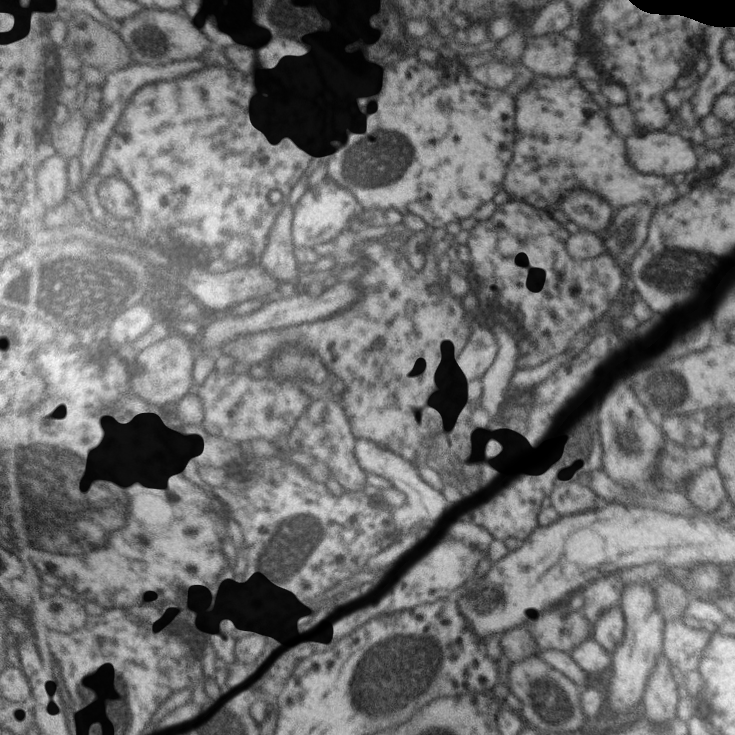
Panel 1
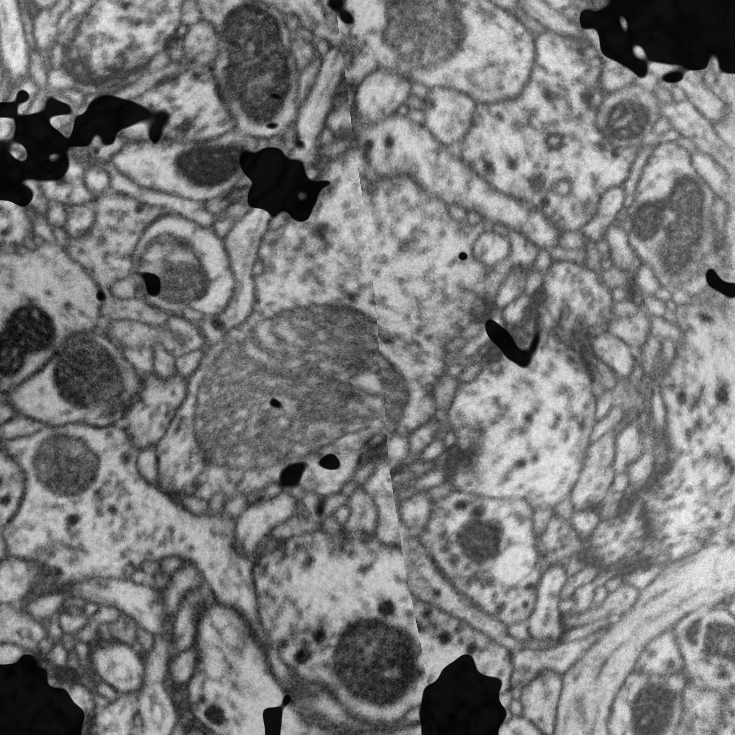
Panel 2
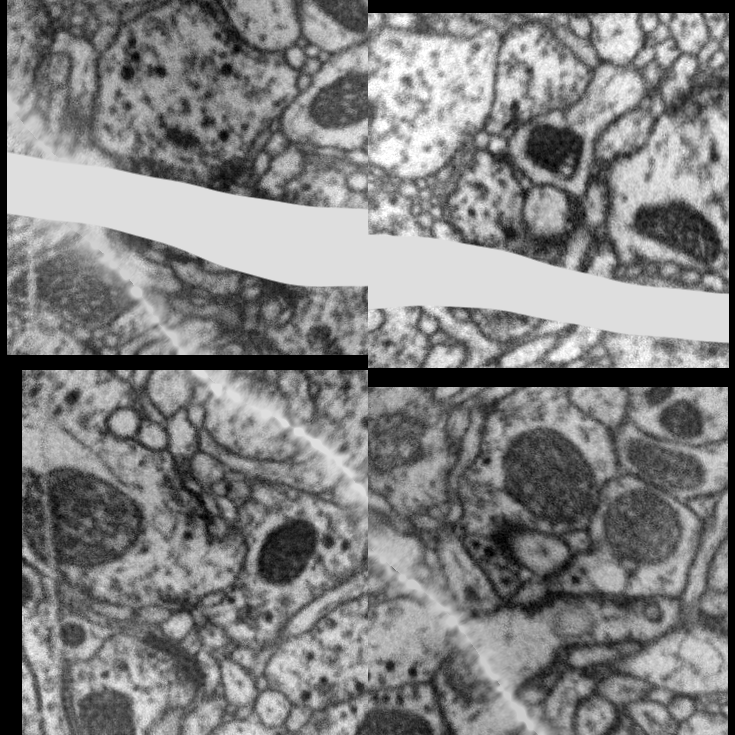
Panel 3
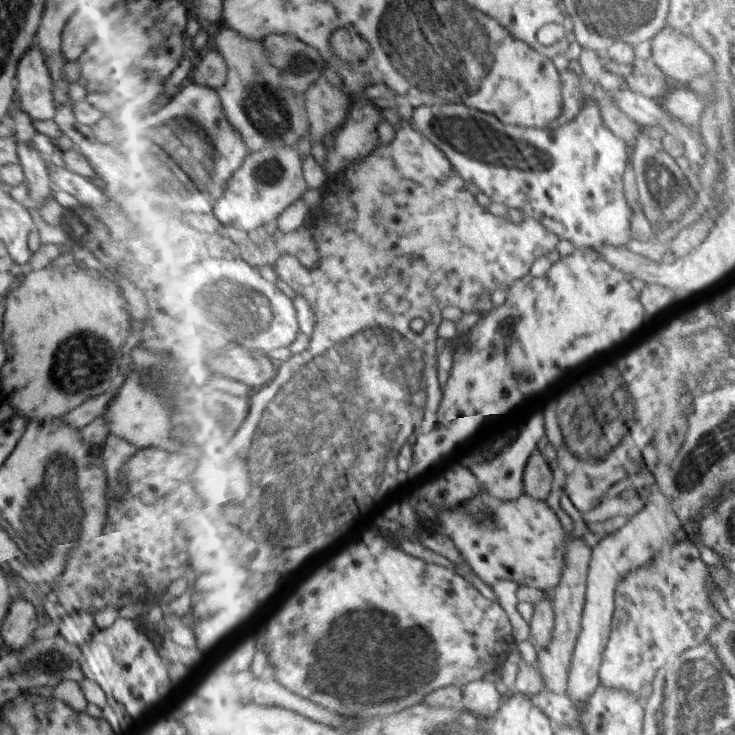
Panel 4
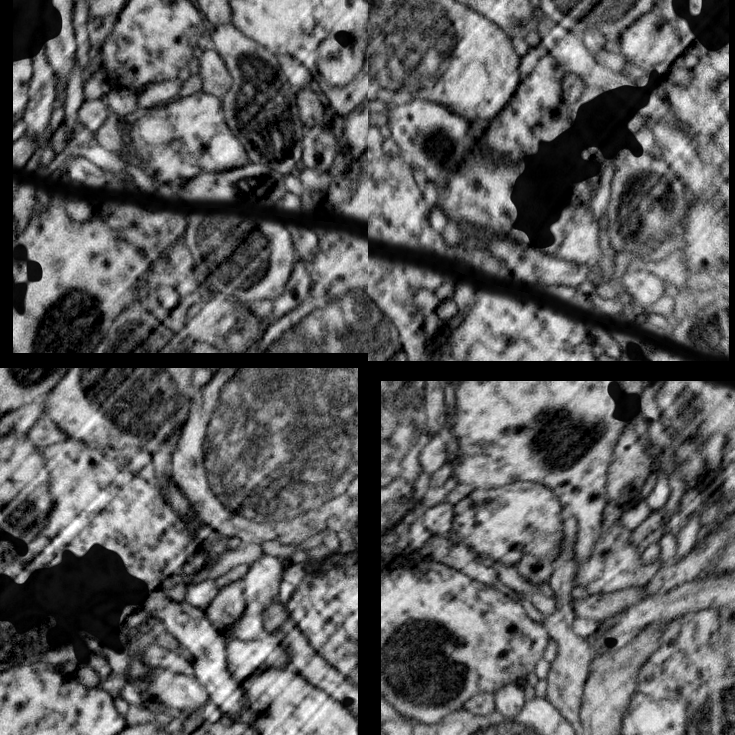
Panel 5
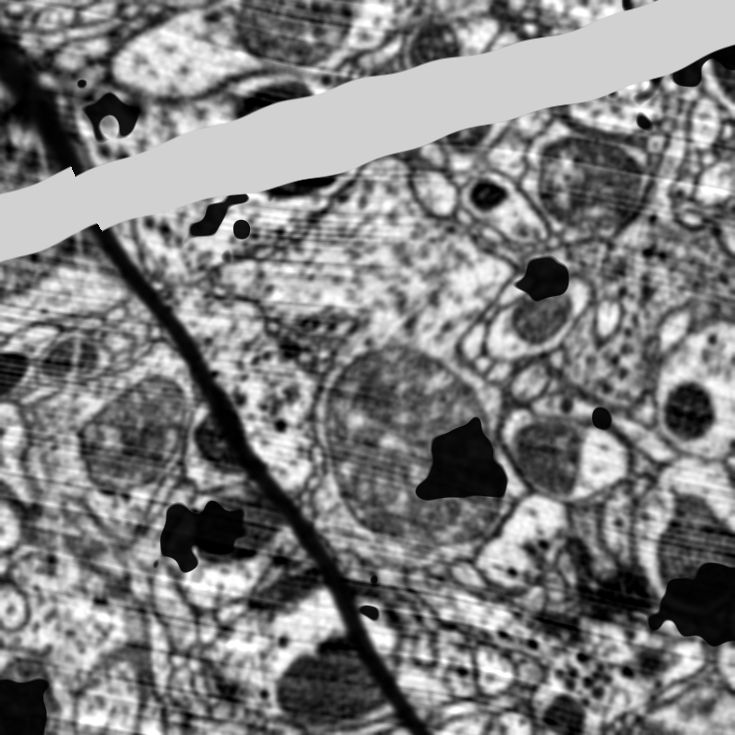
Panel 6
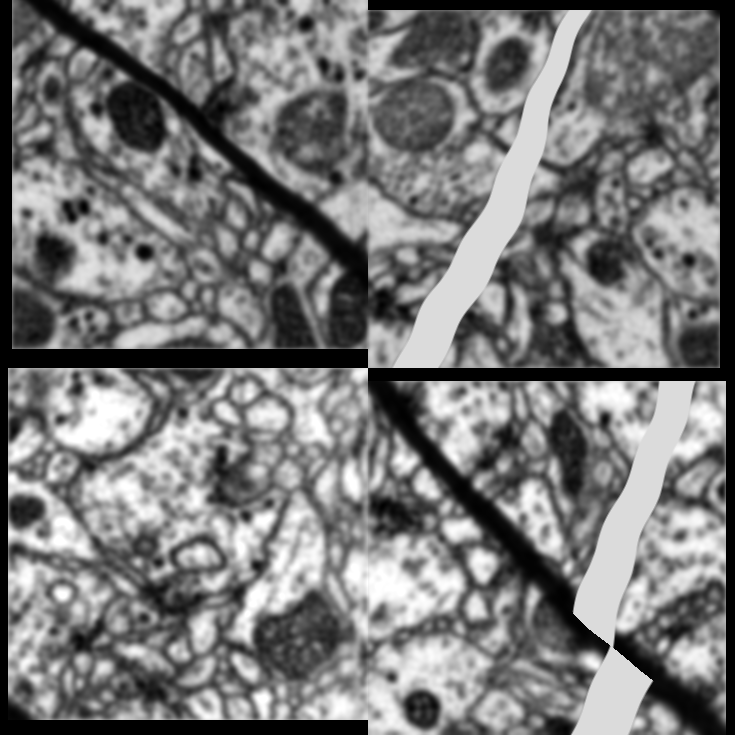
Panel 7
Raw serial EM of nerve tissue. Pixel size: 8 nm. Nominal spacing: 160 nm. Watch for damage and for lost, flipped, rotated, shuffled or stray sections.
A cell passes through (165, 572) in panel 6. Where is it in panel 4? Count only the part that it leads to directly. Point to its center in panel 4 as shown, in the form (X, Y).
(539, 628)

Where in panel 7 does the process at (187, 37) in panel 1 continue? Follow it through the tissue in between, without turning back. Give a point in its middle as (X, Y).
(265, 414)

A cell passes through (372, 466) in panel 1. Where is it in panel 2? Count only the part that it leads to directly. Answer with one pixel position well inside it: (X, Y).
(248, 530)

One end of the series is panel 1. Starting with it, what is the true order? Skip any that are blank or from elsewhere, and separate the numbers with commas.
1, 3, 7, 2, 5, 4, 6

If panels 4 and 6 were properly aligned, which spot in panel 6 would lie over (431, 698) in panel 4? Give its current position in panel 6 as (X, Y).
(296, 728)

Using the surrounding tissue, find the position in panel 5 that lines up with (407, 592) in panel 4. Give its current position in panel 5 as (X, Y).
(463, 606)

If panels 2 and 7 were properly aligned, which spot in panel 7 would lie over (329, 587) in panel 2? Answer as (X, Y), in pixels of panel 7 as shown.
(19, 195)

